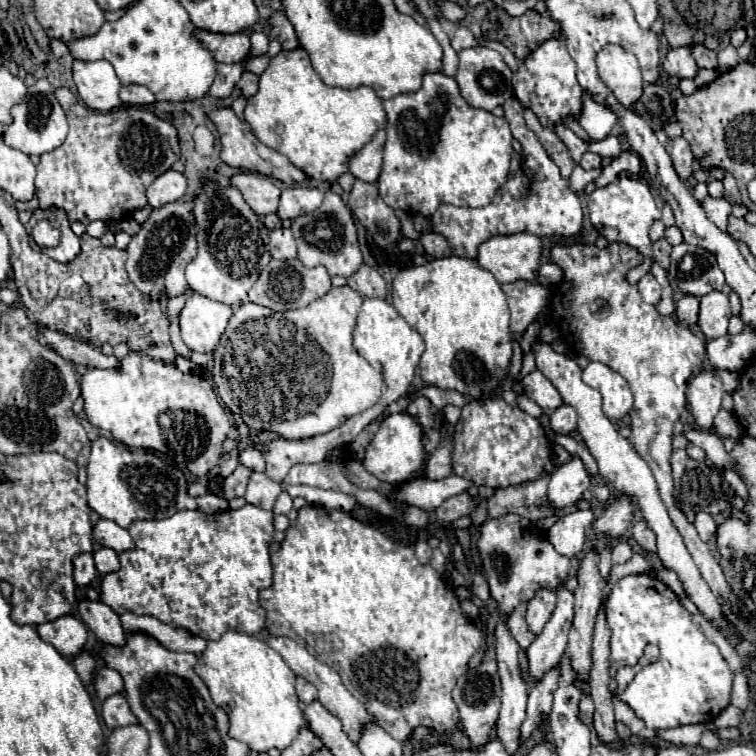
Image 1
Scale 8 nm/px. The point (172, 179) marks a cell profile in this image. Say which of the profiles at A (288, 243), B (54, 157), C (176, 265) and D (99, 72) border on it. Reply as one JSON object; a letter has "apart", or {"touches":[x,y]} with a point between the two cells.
{"A":"apart","B":{"touches":[151,183]},"C":{"touches":[167,202]},"D":"apart"}

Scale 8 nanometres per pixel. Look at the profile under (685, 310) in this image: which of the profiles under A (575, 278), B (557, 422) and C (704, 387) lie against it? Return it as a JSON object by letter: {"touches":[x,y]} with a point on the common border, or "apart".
{"A":{"touches":[681,324]},"B":"apart","C":"apart"}

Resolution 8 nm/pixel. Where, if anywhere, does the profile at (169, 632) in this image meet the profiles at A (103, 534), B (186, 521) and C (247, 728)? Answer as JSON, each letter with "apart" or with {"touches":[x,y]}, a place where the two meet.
{"A":"apart","B":{"touches":[166,624]},"C":{"touches":[204,649]}}

